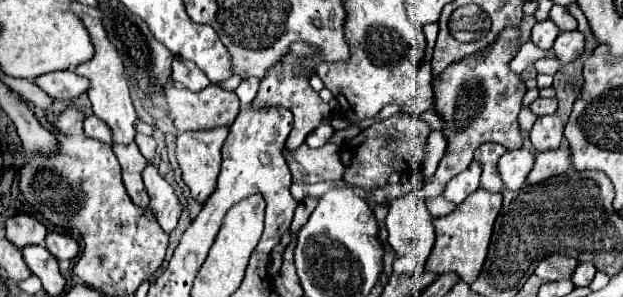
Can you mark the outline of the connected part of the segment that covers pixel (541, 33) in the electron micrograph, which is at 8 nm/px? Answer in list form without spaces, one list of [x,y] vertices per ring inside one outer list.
[[[543,20],[543,22],[537,22],[537,24],[533,26],[531,40],[533,40],[539,48],[549,50],[549,48],[553,46],[557,34],[559,34],[559,28],[557,28],[551,20]]]

